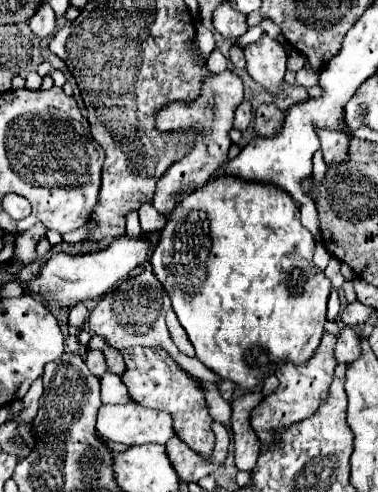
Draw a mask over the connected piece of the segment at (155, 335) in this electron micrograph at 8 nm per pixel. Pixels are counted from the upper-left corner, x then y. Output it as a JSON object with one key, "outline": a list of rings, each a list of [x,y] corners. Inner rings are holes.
{"outline":[[[145,270],[137,276],[131,276],[123,280],[115,290],[105,294],[105,298],[99,300],[99,304],[89,312],[87,322],[93,330],[93,334],[105,338],[105,342],[117,350],[131,348],[131,346],[157,346],[167,350],[173,359],[181,366],[183,370],[190,373],[195,378],[203,382],[212,382],[218,384],[220,377],[208,369],[196,357],[189,357],[177,350],[173,346],[173,340],[169,336],[169,330],[165,326],[165,314],[171,308],[171,300],[157,280],[157,276],[151,270]]]}

